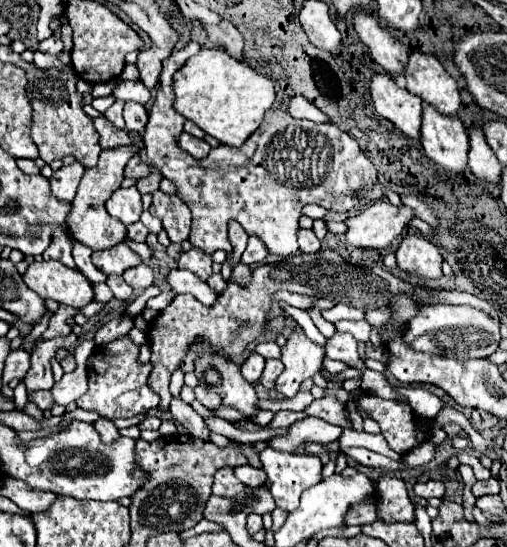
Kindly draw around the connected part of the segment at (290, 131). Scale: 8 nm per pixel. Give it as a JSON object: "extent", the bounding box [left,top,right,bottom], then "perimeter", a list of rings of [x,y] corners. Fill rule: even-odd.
{"extent":[143,95,377,257],"perimeter":[[[157,95],[149,111],[149,123],[145,127],[143,143],[147,149],[149,165],[159,169],[165,179],[171,179],[177,185],[177,195],[191,209],[193,225],[191,225],[189,241],[193,243],[193,247],[199,247],[205,253],[213,253],[217,249],[225,251],[227,223],[235,219],[243,225],[243,229],[249,235],[259,235],[263,243],[269,247],[271,255],[289,257],[299,251],[297,221],[305,205],[317,203],[329,211],[347,213],[371,191],[371,187],[377,181],[377,169],[363,155],[357,141],[333,123],[313,123],[309,119],[293,119],[285,111],[271,109],[265,115],[261,127],[247,139],[247,143],[241,149],[221,145],[217,149],[211,149],[211,153],[201,161],[193,159],[177,145],[177,139],[183,131],[183,123],[185,123],[185,117],[181,117],[181,113],[173,109],[173,95]]]}

